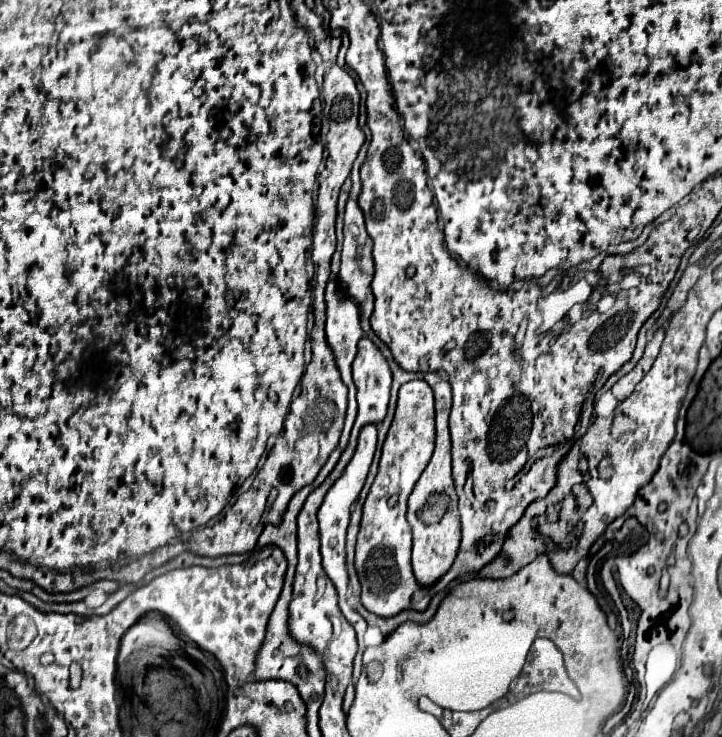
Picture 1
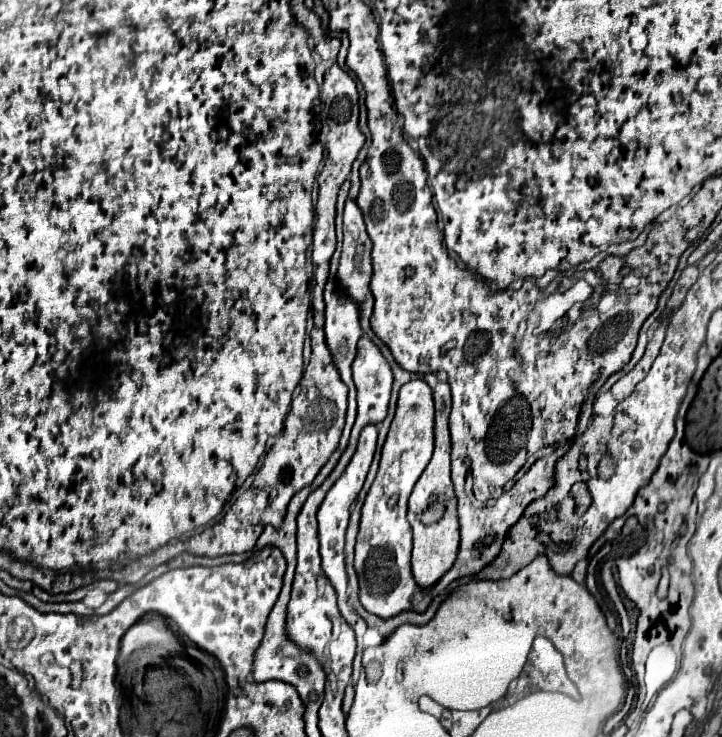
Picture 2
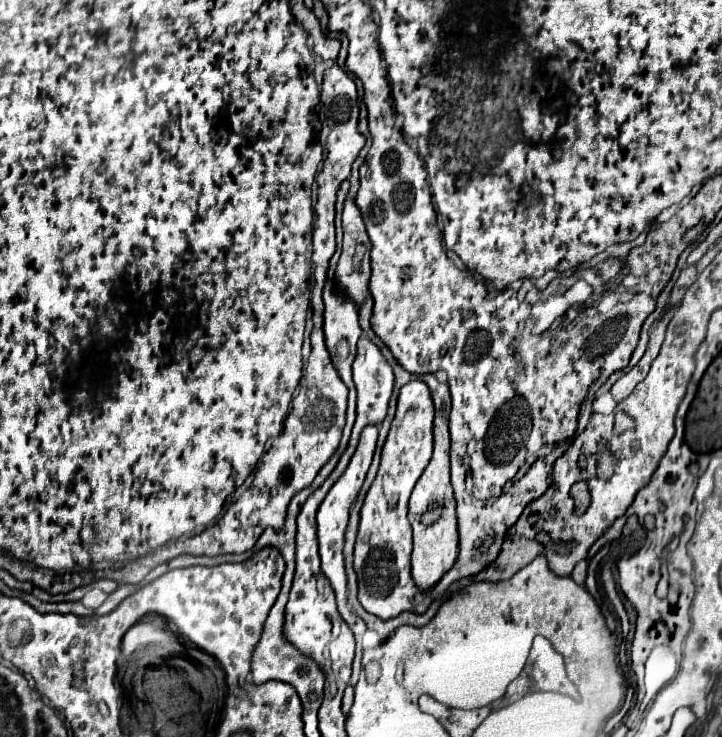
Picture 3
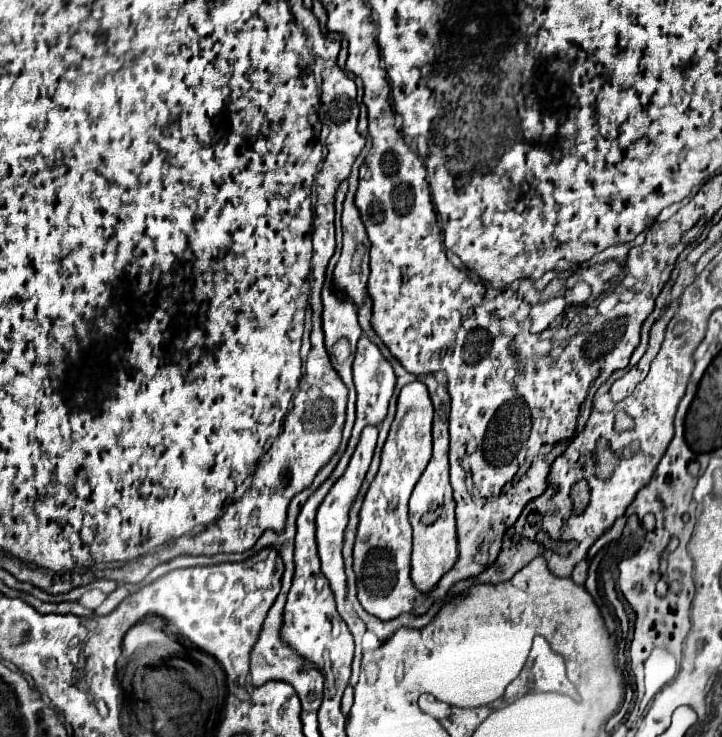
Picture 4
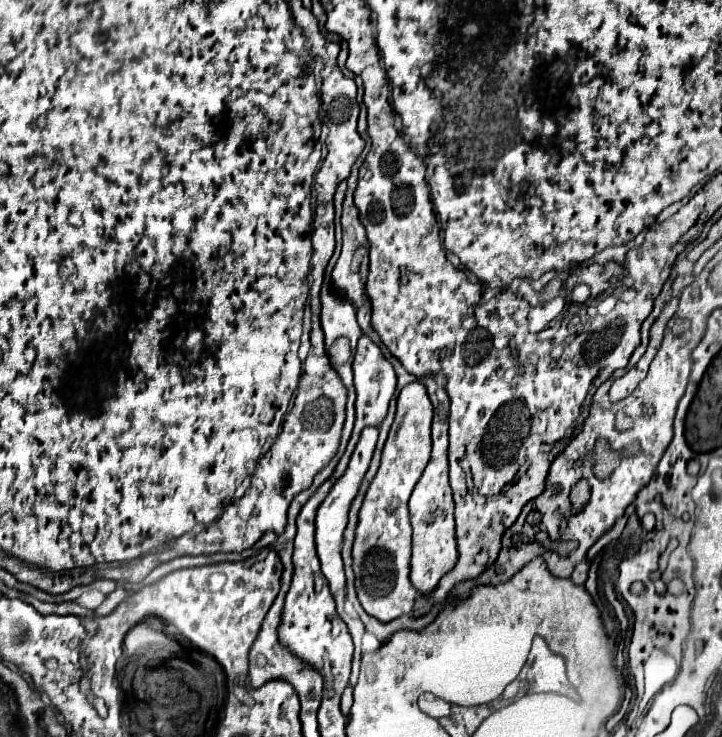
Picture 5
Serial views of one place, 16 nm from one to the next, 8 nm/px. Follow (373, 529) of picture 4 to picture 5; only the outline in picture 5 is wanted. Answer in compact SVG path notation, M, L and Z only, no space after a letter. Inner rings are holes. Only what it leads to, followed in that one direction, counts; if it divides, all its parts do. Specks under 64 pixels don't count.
M410 382L400 390L396 418L392 422L388 440L382 450L380 466L364 496L364 504L360 508L360 522L358 528L368 528L368 548L412 548L412 526L408 520L408 498L414 490L414 484L422 476L424 466L428 464L428 454L432 452L432 402L428 398L426 386L422 382Z

